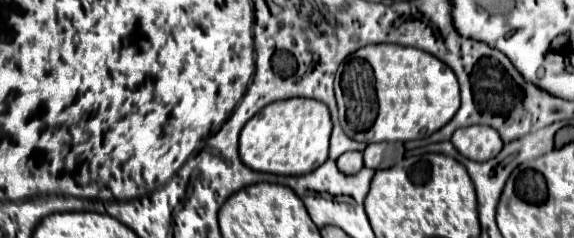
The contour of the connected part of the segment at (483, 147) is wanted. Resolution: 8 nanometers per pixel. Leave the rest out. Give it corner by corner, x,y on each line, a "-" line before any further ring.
468,126
460,128
452,136
452,144
466,156
476,162
484,162
488,158
494,158
504,142
492,126

